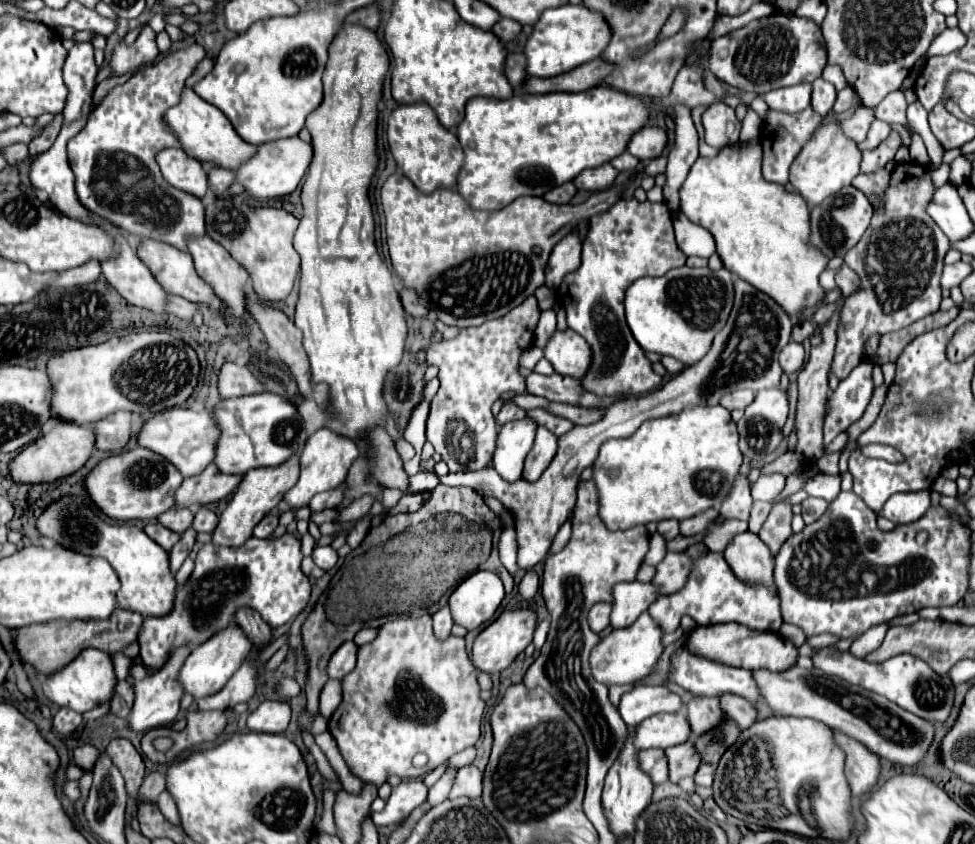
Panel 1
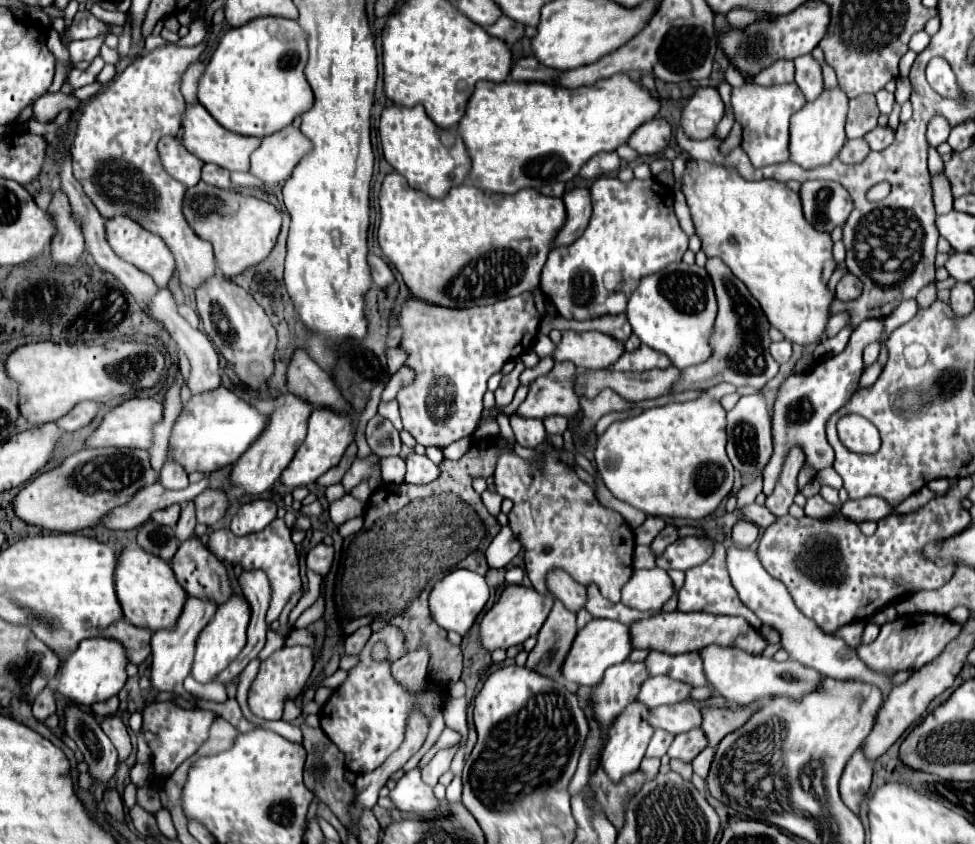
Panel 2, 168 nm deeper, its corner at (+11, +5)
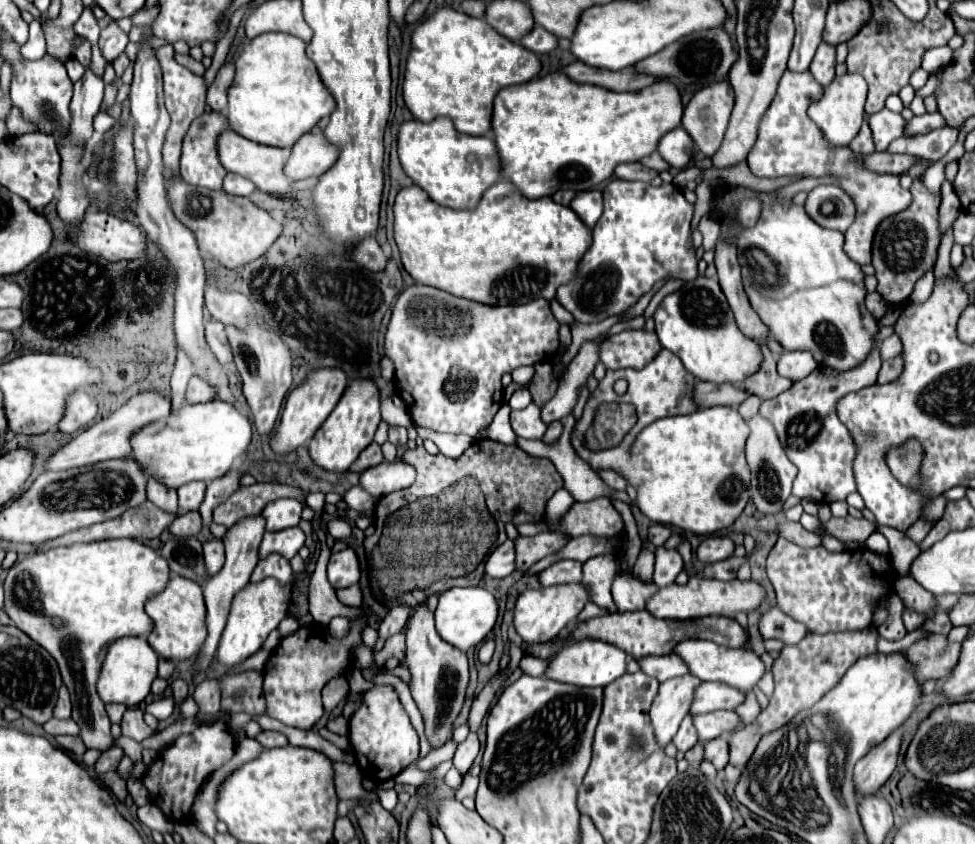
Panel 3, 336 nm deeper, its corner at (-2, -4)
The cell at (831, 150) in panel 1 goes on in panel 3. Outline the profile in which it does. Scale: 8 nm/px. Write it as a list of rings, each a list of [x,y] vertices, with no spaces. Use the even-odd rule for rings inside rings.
[[[845,74],[845,76],[835,78],[833,84],[829,84],[829,86],[831,88],[825,90],[823,98],[809,106],[809,118],[819,126],[825,142],[831,148],[845,148],[851,144],[851,140],[861,130],[863,116],[865,116],[863,106],[865,106],[865,98],[867,98],[867,84],[857,74]]]

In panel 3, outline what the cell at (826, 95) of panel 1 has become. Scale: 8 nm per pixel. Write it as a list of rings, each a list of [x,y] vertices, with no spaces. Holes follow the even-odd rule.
[[[819,44],[809,72],[823,88],[827,88],[835,78],[835,48],[829,48],[829,44]]]

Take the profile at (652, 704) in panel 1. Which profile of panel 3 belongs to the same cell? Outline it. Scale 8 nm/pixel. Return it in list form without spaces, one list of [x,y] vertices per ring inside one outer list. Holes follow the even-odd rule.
[[[703,682],[693,692],[693,702],[689,714],[707,714],[715,710],[733,710],[745,700],[739,692],[733,692],[733,688],[725,688],[725,684],[717,682]]]

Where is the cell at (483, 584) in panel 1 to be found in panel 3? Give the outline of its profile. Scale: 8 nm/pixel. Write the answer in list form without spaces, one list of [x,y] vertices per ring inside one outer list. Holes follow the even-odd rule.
[[[479,586],[451,588],[439,596],[439,604],[435,610],[435,626],[437,626],[439,636],[445,642],[449,642],[461,650],[469,650],[469,648],[477,646],[479,642],[483,642],[485,636],[493,630],[497,612],[499,612],[499,604],[497,604],[495,596],[491,592],[487,592],[485,588],[479,588]]]

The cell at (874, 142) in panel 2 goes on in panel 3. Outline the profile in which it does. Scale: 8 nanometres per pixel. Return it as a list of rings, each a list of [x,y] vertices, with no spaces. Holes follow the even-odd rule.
[[[937,112],[913,116],[911,120],[905,122],[905,132],[903,132],[903,136],[907,136],[907,138],[921,136],[921,134],[927,134],[927,132],[931,132],[931,130],[943,126],[943,124],[945,124],[945,122],[943,122],[943,118],[941,118]]]

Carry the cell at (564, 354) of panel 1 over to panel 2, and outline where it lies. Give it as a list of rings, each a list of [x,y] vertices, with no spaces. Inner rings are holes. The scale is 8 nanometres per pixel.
[[[564,331],[554,351],[556,361],[572,361],[580,369],[606,369],[624,353],[624,343],[602,331]]]

